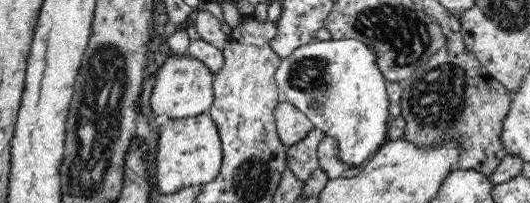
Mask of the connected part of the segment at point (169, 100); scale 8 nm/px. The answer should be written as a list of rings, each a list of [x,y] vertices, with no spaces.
[[[187,54],[172,55],[157,71],[149,99],[150,111],[155,115],[167,115],[170,119],[191,118],[207,113],[214,100],[213,75],[200,59]]]

